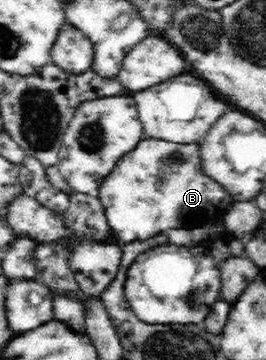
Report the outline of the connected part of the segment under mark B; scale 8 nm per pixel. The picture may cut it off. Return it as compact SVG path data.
M147 136L144 137L143 140L140 140L137 146L133 147L131 152L126 152L121 158L117 159L115 166L105 175L105 178L102 179L101 184L99 184L98 191L99 202L101 202L101 206L103 206L103 210L105 211L105 218L110 231L112 231L113 234L117 234L117 238L123 240L123 242L147 240L147 238L155 236L157 232L163 232L163 230L169 230L169 228L195 228L195 226L202 226L205 223L220 219L222 214L236 202L236 200L233 199L233 194L229 193L227 187L219 184L215 178L211 178L211 176L205 174L199 144L195 144L195 142L169 142L169 140L163 140L163 138L147 138Z

